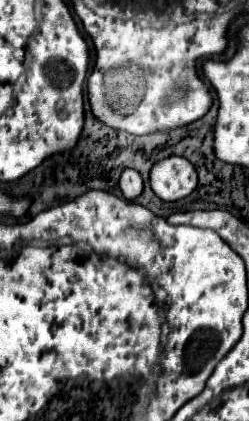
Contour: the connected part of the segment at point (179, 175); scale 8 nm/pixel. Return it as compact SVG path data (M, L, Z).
M166 157L150 171L150 187L162 201L178 201L188 197L198 185L194 165L184 157Z

